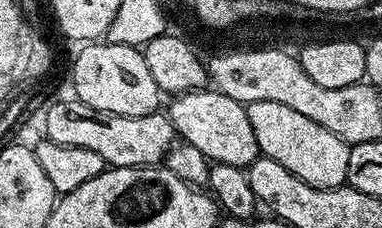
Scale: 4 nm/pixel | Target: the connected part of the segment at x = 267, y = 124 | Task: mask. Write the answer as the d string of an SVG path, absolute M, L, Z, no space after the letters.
M249 101L246 108L250 127L254 127L254 139L258 139L261 154L274 163L282 163L286 171L298 175L316 189L339 189L347 182L346 167L350 164L350 146L334 131L326 131L314 119L298 115L291 107L282 107L282 103L269 101Z

